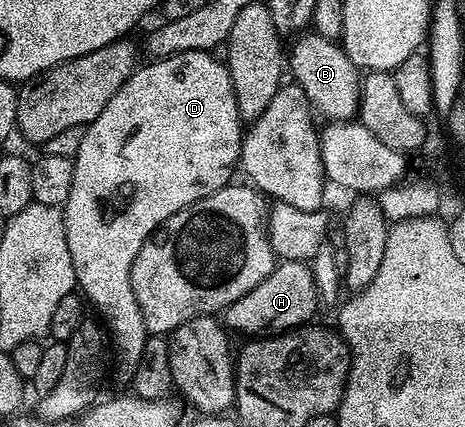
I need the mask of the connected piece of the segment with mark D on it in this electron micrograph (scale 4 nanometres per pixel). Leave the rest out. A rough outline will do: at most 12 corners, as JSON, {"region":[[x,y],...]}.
{"region":[[135,69],[85,126],[64,206],[77,288],[134,376],[140,247],[231,184],[230,72]]}

